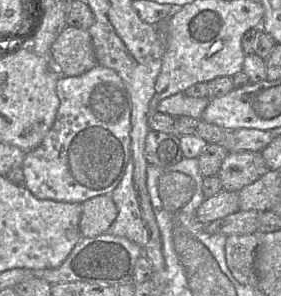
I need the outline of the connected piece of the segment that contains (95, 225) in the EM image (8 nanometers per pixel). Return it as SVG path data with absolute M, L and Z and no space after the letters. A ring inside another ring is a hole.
M111 194L90 198L82 203L79 229L82 237L92 238L107 232L118 215Z

